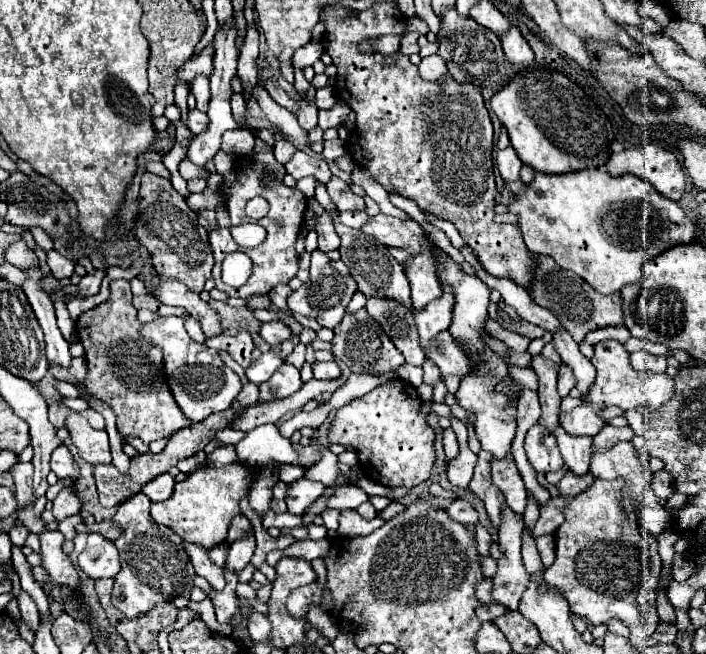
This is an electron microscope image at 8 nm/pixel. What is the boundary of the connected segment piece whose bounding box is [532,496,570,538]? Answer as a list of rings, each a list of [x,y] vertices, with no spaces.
[[[554,496],[550,498],[548,504],[542,506],[542,512],[540,512],[540,518],[536,522],[536,526],[532,528],[532,538],[538,538],[538,536],[544,536],[544,534],[554,534],[556,528],[564,522],[564,516],[562,516],[562,504],[570,500],[566,496]]]

